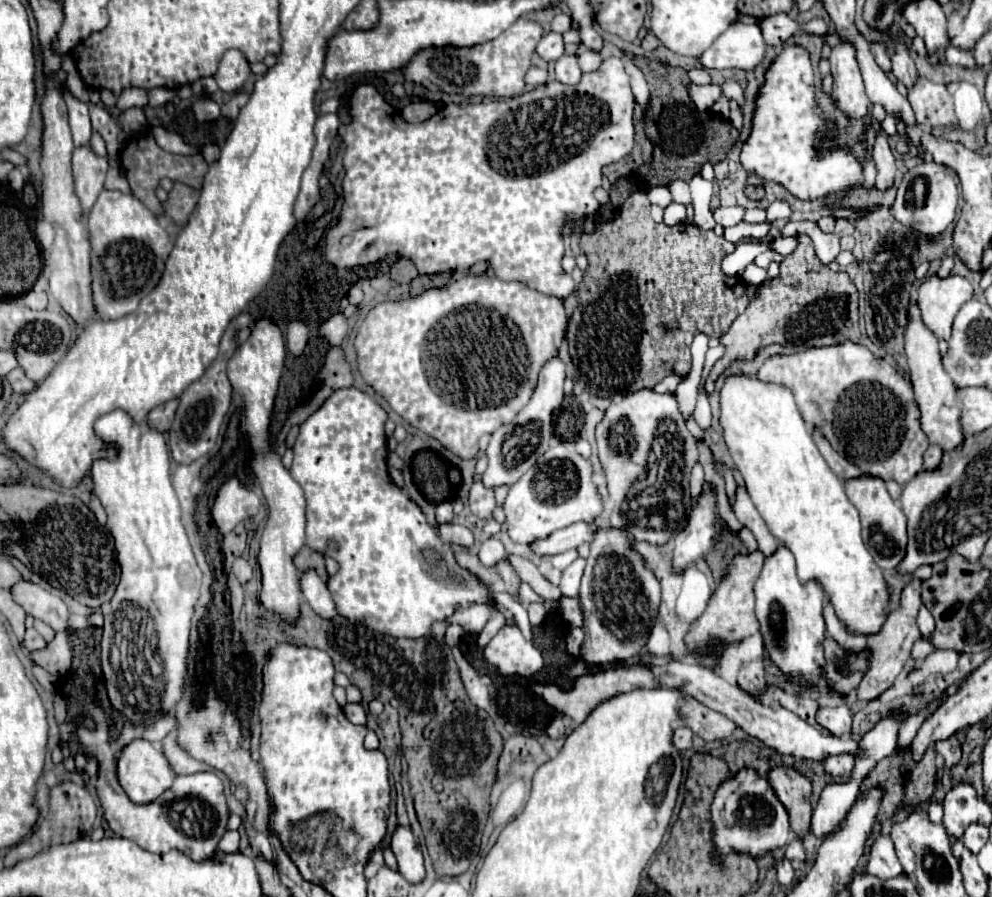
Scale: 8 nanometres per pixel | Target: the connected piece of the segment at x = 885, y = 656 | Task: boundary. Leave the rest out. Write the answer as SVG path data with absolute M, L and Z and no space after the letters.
M911 578L907 582L907 586L901 592L901 604L899 610L893 610L887 618L887 622L883 624L883 628L869 636L867 640L867 648L871 650L871 664L867 674L863 676L859 688L857 688L857 700L867 704L871 700L877 700L887 688L891 688L899 676L899 672L905 668L905 664L911 658L911 648L915 644L917 638L921 638L919 628L917 628L917 612L921 608L921 580L919 578Z

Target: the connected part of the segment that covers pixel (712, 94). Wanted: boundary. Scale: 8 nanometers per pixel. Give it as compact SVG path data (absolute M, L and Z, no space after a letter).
M691 82L689 88L687 88L687 92L689 92L691 100L695 102L697 110L705 112L705 110L715 102L715 98L721 94L721 86L715 86L715 84L699 86L699 84L693 84L693 82Z

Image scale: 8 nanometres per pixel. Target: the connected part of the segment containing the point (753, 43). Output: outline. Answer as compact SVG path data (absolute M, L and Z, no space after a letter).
M733 22L715 44L705 50L699 58L703 68L755 68L765 52L765 40L759 32L759 26L747 26L743 22Z

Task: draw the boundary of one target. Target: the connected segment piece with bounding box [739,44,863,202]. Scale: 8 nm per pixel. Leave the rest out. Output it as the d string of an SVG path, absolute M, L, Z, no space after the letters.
M783 46L765 72L765 84L757 92L751 134L741 148L743 170L781 184L791 196L807 202L827 198L841 190L863 186L863 162L847 148L829 146L823 152L821 142L833 140L837 122L825 118L815 98L815 74L809 52L799 46Z

